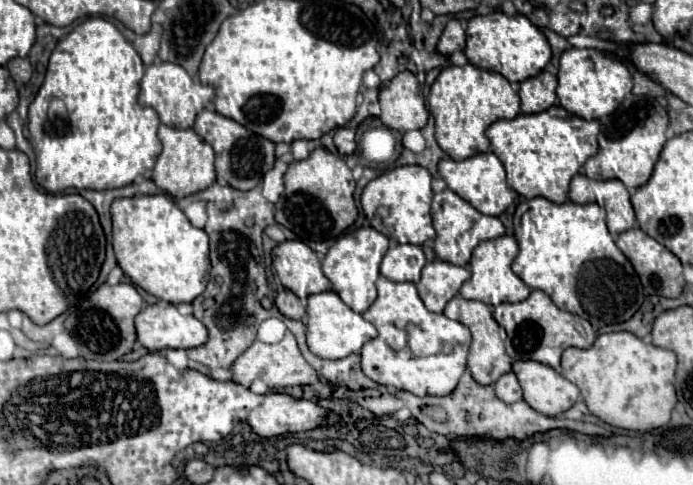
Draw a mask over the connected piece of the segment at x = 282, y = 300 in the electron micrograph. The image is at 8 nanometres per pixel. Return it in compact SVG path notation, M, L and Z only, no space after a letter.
M282 289L278 293L276 307L288 319L302 319L306 315L306 307L302 305L302 301L292 291L288 291L288 289Z

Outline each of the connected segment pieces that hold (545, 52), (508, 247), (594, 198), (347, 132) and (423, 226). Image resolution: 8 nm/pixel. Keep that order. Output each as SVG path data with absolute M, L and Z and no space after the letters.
M492 11L488 15L478 15L478 17L472 17L468 21L464 53L474 67L500 73L510 83L522 83L528 77L538 75L552 57L550 45L536 25L532 25L520 13L504 15L502 11Z
M502 235L498 239L490 239L490 241L482 241L474 253L472 259L468 263L468 269L472 273L472 277L462 285L460 295L464 299L474 299L474 301L482 301L486 305L500 305L500 303L518 303L524 301L530 295L530 287L518 277L514 275L514 271L510 269L512 261L518 255L518 243L514 237Z
M576 175L570 183L572 203L597 203L606 210L606 223L612 237L636 225L628 189L618 179L598 181Z
M340 127L334 135L334 143L338 147L338 153L342 157L350 155L356 151L356 139L354 139L354 131L350 127Z
M406 165L396 167L392 171L386 171L384 175L372 179L360 197L362 209L366 219L374 229L380 233L386 233L388 239L394 239L398 243L412 243L422 245L428 239L434 239L434 227L432 227L432 215L430 215L430 203L432 203L432 189L430 189L430 173L420 165Z

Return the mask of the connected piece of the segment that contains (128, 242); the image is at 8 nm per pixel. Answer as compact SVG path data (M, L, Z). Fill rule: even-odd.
M140 195L113 201L111 208L112 245L116 261L134 285L156 299L172 305L192 303L208 283L209 237L194 227L176 207L170 195Z

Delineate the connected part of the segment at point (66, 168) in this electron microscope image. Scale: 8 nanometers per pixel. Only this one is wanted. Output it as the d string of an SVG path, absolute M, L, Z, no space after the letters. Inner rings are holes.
M88 17L58 41L46 69L44 85L28 109L30 143L36 151L36 183L50 191L62 193L66 189L118 189L130 185L136 177L150 171L162 149L156 131L160 127L158 113L150 107L138 105L138 85L142 81L144 65L136 49L122 37L122 33L102 17ZM58 97L68 109L68 127L60 133L48 119L48 105Z

